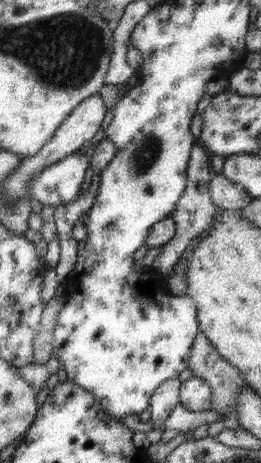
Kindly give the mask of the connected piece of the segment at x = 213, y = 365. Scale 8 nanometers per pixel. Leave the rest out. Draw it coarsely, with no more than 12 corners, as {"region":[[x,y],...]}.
{"region":[[201,332],[188,368],[210,386],[212,410],[233,412],[245,386],[239,369]]}

